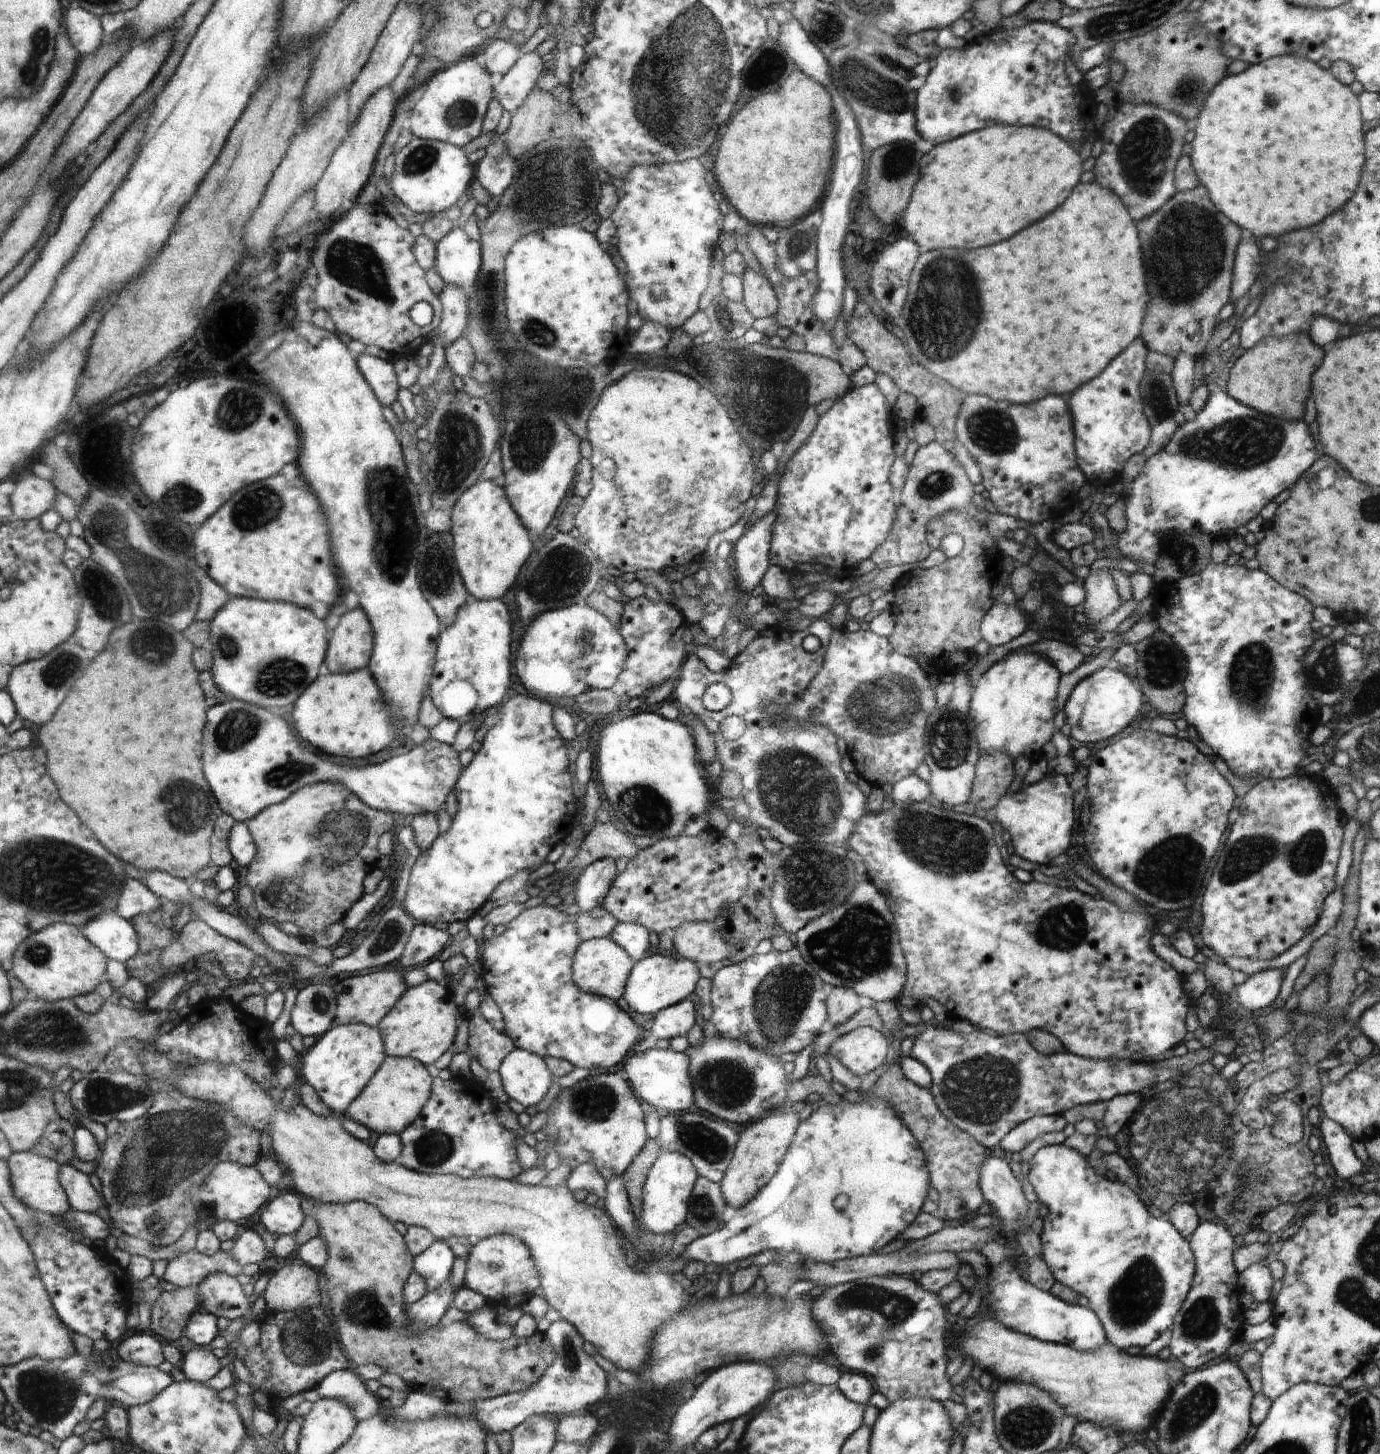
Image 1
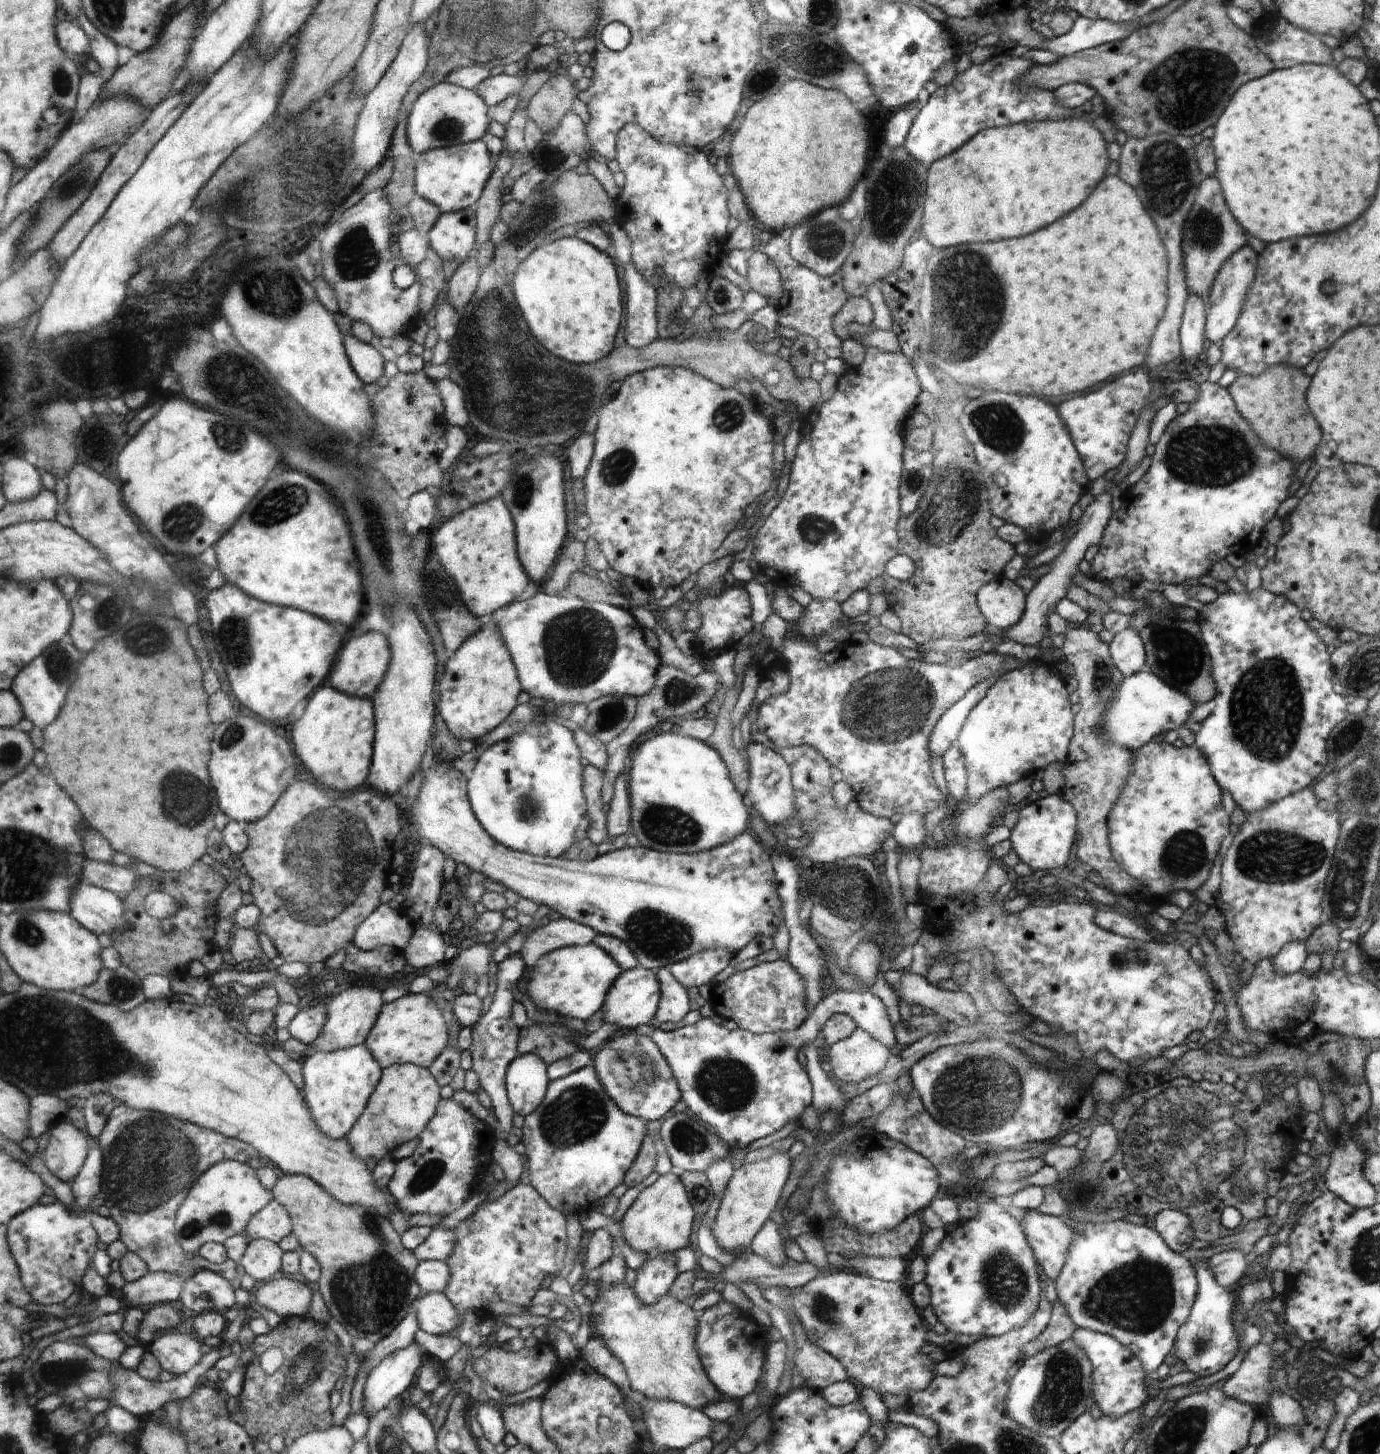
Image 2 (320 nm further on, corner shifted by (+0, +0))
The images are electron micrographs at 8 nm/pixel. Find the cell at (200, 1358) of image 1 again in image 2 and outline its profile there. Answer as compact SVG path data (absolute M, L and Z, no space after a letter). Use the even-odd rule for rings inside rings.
M178 1330L167 1331L152 1342L150 1350L172 1375L182 1376L188 1374L204 1358L207 1351L200 1340L194 1339L194 1336Z

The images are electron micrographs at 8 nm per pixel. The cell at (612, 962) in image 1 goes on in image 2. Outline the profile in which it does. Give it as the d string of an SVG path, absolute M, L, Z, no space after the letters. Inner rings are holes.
M592 942L585 945L572 945L550 951L539 957L537 966L528 973L523 987L531 997L531 1000L542 1010L547 1009L562 1017L580 1018L580 1020L586 1021L592 1014L596 1014L598 1010L601 1010L608 989L613 986L622 971L623 969L617 961L609 953L604 952L597 944ZM543 964L552 964L552 972L548 972L548 974L542 972L542 968L539 967Z

